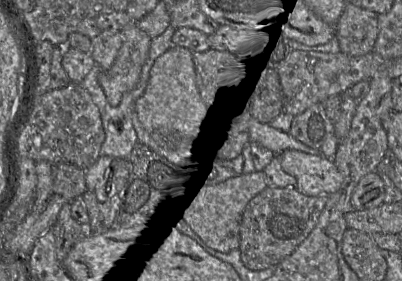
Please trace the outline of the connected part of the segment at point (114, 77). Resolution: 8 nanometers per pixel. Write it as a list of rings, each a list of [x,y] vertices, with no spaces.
[[[132,23],[121,31],[123,44],[113,65],[98,76],[108,103],[117,106],[122,96],[137,85],[148,57],[150,36]]]

